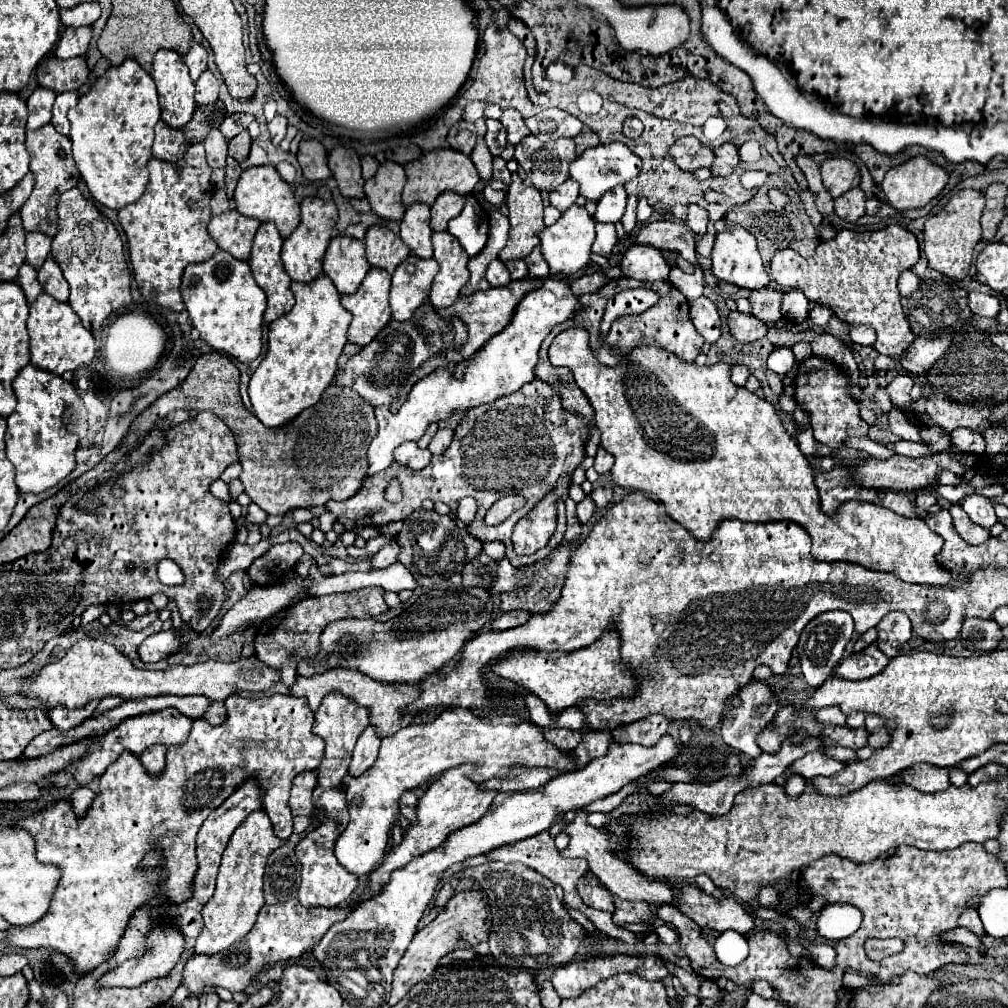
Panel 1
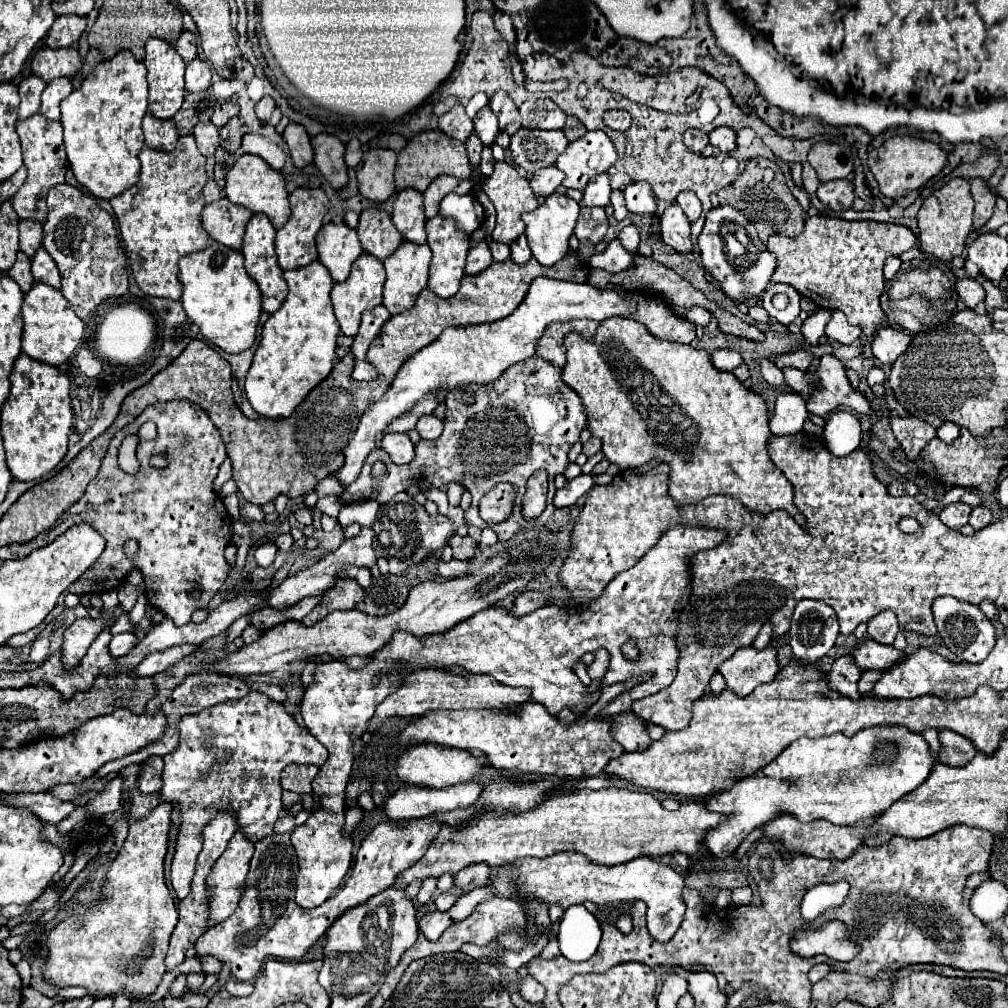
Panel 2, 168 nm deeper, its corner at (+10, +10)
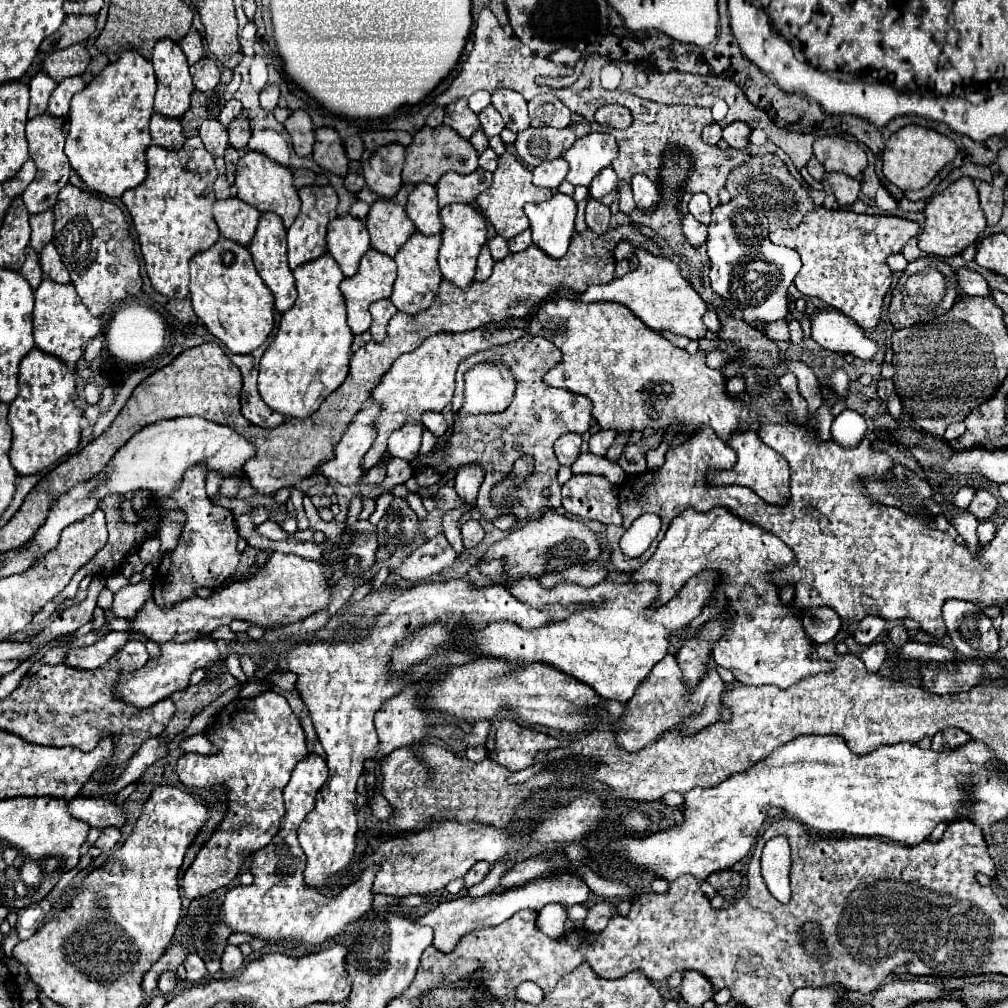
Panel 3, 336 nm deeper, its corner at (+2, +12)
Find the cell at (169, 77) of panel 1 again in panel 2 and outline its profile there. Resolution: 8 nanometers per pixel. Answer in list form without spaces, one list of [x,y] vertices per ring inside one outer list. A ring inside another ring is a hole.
[[[151,37],[145,43],[147,55],[145,55],[145,67],[149,71],[147,79],[149,79],[149,113],[155,115],[157,119],[171,119],[179,109],[181,103],[185,99],[185,81],[183,81],[183,73],[185,73],[185,63],[179,57],[179,53],[163,39]]]

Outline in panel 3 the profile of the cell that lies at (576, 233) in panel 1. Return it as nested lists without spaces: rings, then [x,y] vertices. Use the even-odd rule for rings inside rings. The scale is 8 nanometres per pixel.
[[[555,193],[545,203],[527,203],[525,215],[531,223],[533,243],[551,257],[563,257],[573,237],[577,203],[573,197]]]

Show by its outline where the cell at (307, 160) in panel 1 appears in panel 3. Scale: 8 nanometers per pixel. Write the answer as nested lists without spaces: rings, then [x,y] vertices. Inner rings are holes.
[[[291,111],[291,115],[287,117],[287,121],[283,123],[287,133],[291,135],[291,141],[293,141],[293,149],[299,157],[307,157],[311,155],[313,151],[313,143],[315,143],[315,137],[313,137],[313,123],[311,123],[311,117],[307,111]]]

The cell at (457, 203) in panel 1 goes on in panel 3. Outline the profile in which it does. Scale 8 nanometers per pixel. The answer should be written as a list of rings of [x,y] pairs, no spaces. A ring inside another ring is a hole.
[[[477,169],[469,175],[445,173],[437,183],[439,207],[451,203],[473,203],[479,193],[483,193],[493,183],[493,175],[489,171]]]

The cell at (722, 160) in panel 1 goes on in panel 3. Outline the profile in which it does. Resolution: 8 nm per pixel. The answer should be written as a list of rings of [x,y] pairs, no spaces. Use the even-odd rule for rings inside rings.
[[[731,123],[723,129],[723,139],[729,143],[729,147],[743,149],[749,143],[749,125],[747,123]]]

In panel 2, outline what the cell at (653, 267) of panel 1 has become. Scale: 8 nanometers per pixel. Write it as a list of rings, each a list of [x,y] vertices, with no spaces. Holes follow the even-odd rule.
[[[613,239],[613,241],[609,241],[609,245],[607,245],[607,249],[603,253],[591,257],[589,265],[591,267],[601,267],[601,269],[605,269],[609,273],[623,273],[623,271],[627,271],[627,269],[631,269],[635,265],[637,257],[639,255],[625,249],[619,239]]]

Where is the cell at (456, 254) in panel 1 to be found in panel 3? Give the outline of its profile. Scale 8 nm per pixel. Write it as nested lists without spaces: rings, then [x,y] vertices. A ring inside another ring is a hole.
[[[453,203],[441,209],[441,221],[443,221],[443,245],[439,251],[439,267],[443,273],[443,279],[455,283],[457,287],[467,287],[473,281],[477,257],[487,241],[487,221],[481,211],[473,209],[471,205]]]

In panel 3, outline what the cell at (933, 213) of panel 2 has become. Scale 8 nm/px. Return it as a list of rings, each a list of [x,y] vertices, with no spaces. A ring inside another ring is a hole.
[[[969,177],[957,179],[945,191],[931,197],[923,213],[925,213],[925,227],[917,235],[917,245],[923,253],[929,255],[941,255],[941,257],[959,255],[965,247],[975,243],[977,237],[985,231],[985,215],[979,207],[977,187],[975,181]]]

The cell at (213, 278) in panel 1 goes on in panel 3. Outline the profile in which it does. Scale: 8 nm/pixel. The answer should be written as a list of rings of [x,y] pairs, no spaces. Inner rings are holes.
[[[221,237],[211,249],[189,261],[189,273],[193,309],[211,335],[235,355],[247,355],[263,345],[275,323],[273,293],[259,277],[247,247]]]

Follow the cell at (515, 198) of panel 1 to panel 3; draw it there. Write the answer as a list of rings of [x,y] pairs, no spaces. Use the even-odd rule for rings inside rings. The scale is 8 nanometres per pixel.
[[[503,153],[499,157],[499,165],[493,173],[493,185],[477,197],[477,205],[479,205],[481,213],[493,223],[497,235],[501,235],[503,239],[511,239],[519,231],[529,229],[529,219],[523,213],[523,205],[525,203],[541,203],[551,197],[553,197],[551,189],[541,189],[531,183],[531,171],[523,167],[523,163],[517,159],[517,155]]]

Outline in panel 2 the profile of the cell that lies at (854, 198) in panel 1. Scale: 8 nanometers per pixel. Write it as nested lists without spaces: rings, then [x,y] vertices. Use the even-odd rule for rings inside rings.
[[[849,179],[821,183],[817,189],[817,197],[821,203],[831,207],[833,211],[847,211],[853,207],[853,201],[855,201],[853,183]]]

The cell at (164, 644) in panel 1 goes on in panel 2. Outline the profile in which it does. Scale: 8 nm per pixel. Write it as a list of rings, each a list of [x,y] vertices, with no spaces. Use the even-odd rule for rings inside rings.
[[[119,633],[111,639],[111,655],[127,655],[139,643],[135,633]]]

